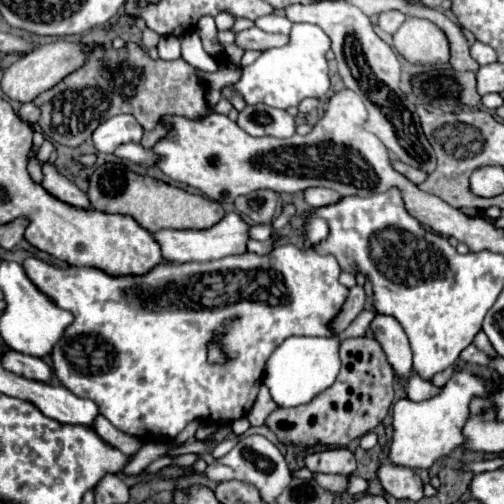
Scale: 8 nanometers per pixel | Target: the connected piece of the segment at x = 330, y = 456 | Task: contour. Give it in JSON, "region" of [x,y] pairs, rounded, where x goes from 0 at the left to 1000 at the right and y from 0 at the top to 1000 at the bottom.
{"region":[[[659,889],[659,893],[611,901],[603,909],[603,925],[619,937],[694,944],[706,933],[706,909],[690,889]]]}

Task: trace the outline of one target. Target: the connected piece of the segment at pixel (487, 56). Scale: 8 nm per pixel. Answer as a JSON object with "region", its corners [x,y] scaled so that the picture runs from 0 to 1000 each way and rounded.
{"region":[[[956,83],[937,87],[933,103],[937,103],[937,115],[940,115],[952,131],[960,131],[960,127],[976,127],[976,123],[988,119],[984,99],[980,99],[976,91],[968,91],[968,87],[956,87]]]}

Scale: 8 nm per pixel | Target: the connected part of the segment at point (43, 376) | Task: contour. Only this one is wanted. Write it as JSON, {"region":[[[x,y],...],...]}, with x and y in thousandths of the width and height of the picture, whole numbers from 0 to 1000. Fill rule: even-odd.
{"region":[[[16,694],[4,706],[4,726],[12,734],[44,742],[48,750],[60,750],[60,754],[95,758],[103,750],[103,730],[87,714],[67,710],[67,706],[52,706],[52,702],[40,702],[28,694]]]}

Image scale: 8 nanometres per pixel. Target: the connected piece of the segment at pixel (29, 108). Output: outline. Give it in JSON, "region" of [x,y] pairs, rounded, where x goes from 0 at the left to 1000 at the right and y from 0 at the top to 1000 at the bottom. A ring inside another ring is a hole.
{"region":[[[67,202],[44,206],[44,214],[40,214],[36,230],[40,230],[44,238],[52,238],[52,242],[71,242],[71,238],[79,234],[79,214],[71,214],[71,206],[67,206]]]}

